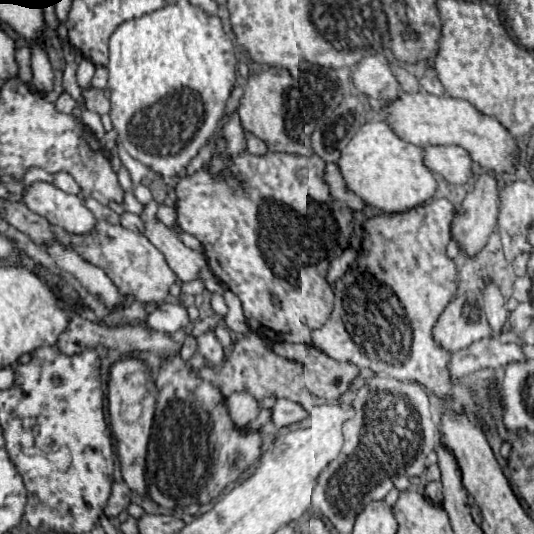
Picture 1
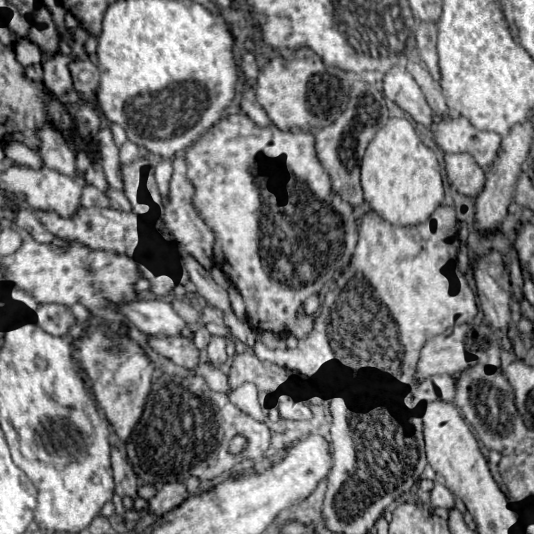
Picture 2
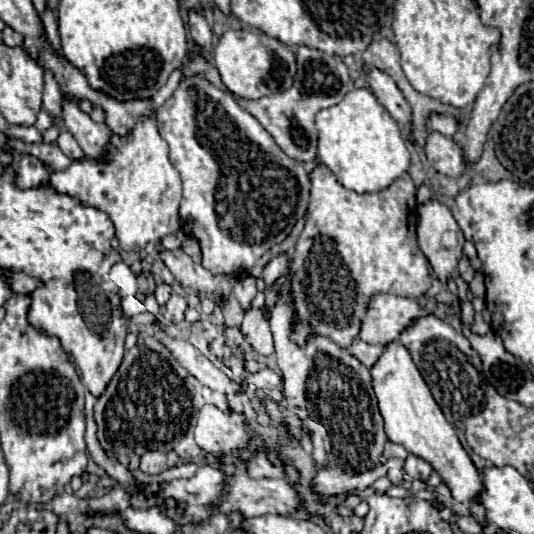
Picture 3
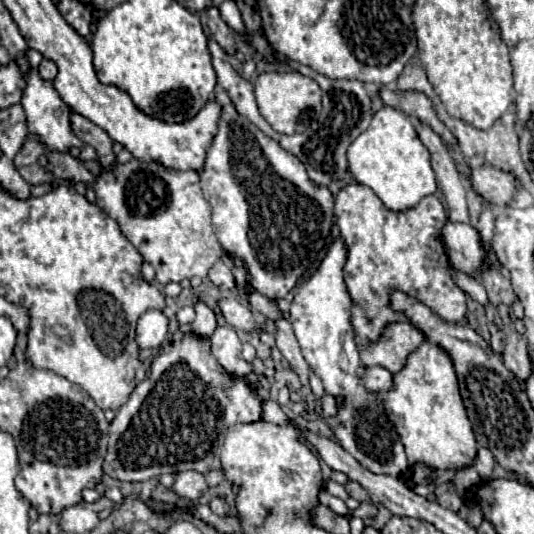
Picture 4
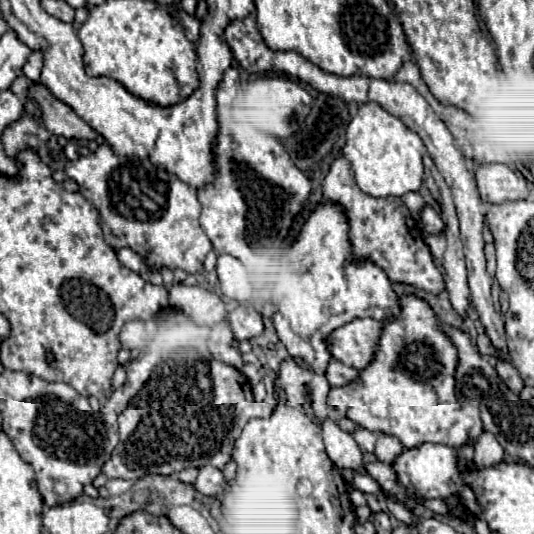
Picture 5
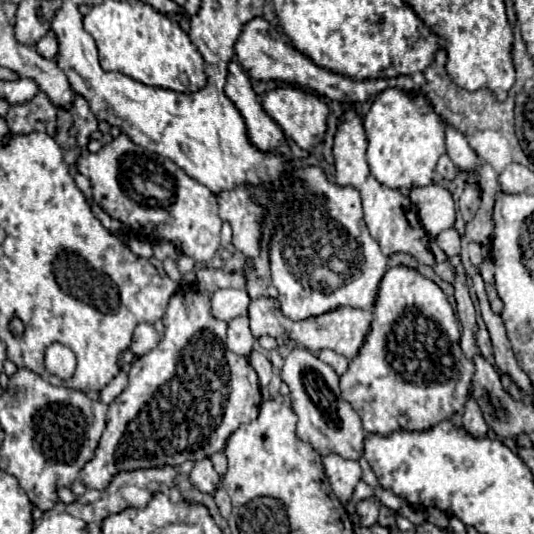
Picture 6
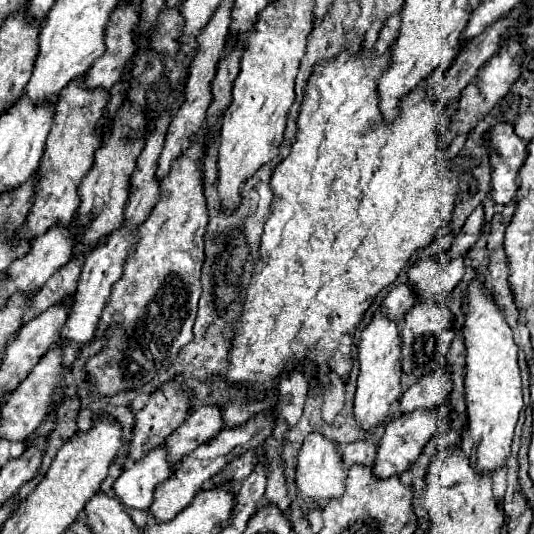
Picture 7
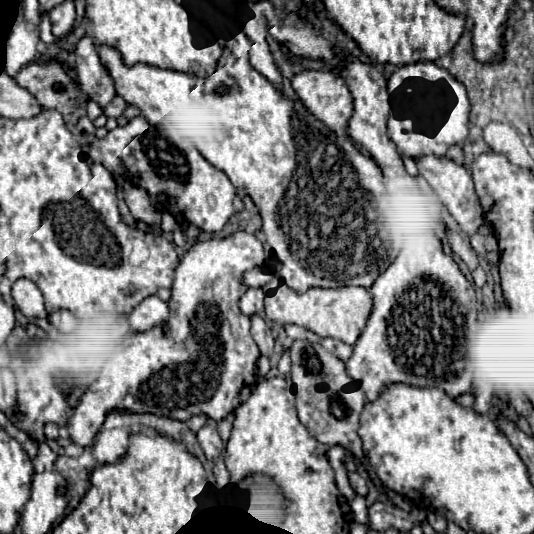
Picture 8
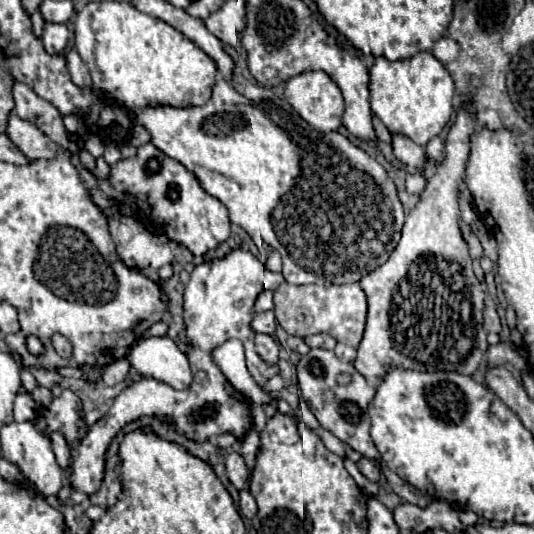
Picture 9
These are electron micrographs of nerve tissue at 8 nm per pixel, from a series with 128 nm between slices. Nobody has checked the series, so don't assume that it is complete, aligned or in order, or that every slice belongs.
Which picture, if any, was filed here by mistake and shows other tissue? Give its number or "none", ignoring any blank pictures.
7

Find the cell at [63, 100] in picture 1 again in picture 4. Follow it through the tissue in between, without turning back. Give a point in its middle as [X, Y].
[47, 69]

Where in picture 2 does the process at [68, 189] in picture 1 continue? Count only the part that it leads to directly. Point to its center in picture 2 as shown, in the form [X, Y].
[54, 151]

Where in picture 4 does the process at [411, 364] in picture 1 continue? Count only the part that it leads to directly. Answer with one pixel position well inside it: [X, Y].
[386, 251]

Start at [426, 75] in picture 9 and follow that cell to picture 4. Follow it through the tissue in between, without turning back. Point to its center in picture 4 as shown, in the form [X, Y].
[389, 157]

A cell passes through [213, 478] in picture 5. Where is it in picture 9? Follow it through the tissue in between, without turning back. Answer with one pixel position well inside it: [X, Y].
[235, 470]

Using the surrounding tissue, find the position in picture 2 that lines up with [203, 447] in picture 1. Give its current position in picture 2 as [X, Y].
[206, 426]

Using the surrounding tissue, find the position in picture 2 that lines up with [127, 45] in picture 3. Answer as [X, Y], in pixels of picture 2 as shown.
[164, 85]

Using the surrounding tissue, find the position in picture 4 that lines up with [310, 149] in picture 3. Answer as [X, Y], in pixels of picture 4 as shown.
[342, 183]

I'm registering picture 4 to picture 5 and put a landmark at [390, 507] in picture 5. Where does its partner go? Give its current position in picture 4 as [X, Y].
[379, 506]

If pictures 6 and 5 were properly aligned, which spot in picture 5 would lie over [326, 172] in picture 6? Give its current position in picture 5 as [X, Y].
[315, 168]

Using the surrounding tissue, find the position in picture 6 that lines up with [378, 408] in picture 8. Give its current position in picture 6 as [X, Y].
[373, 421]

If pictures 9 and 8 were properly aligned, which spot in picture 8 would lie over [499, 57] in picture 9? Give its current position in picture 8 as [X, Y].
[515, 70]

